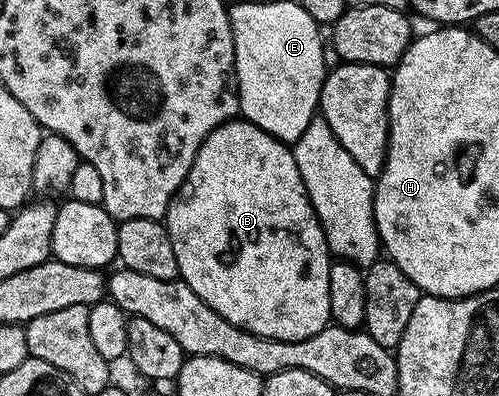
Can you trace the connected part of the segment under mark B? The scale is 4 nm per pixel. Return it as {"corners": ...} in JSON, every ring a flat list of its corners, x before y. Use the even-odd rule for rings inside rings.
{"corners":[[239,117,230,119,212,133,208,133,208,137,196,153,196,161,192,165,189,177,182,182,182,188,174,194,168,205,164,222,168,237,172,241,172,253,176,253,176,265,181,282,190,286,192,293,196,293,200,301,216,309,216,313,220,313,224,321,232,321,232,325,248,333,256,333,260,337,268,337,276,341,304,341,304,337,312,337,315,333,320,333,320,329,324,329,331,322,328,305,328,273,332,256,326,244,324,229,312,209,310,198,304,189,304,181,300,177,300,169,296,169,293,150,276,137,264,133,264,129]]}

